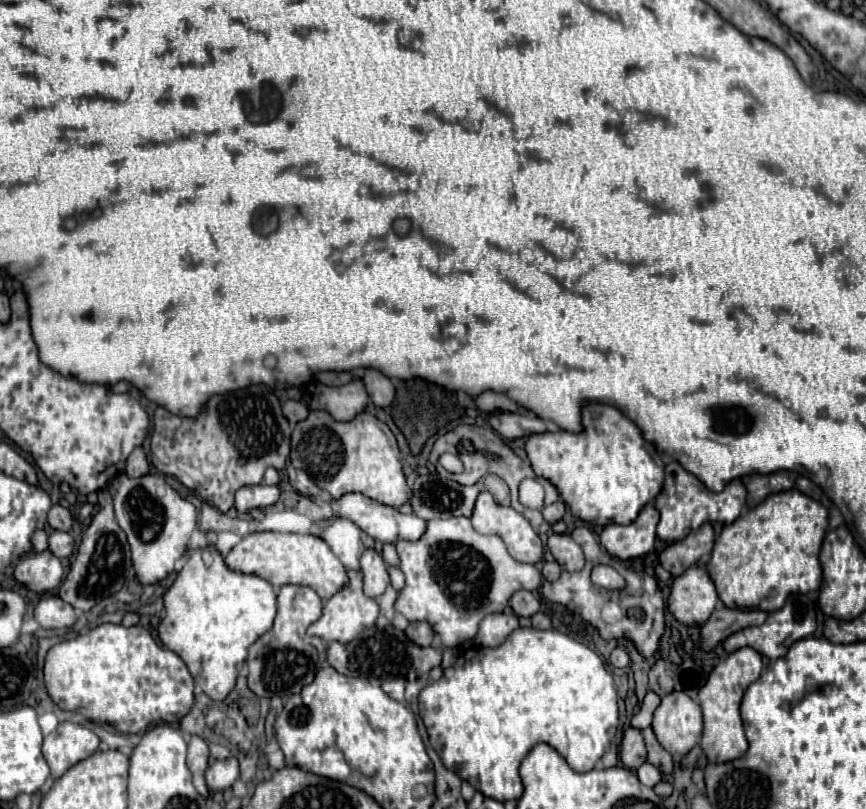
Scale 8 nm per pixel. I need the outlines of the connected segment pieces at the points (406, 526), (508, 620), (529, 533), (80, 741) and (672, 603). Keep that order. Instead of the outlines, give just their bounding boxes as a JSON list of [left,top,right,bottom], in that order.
[[338,493,426,543],[474,613,518,647],[472,491,544,565],[44,723,100,779],[668,567,718,625]]

